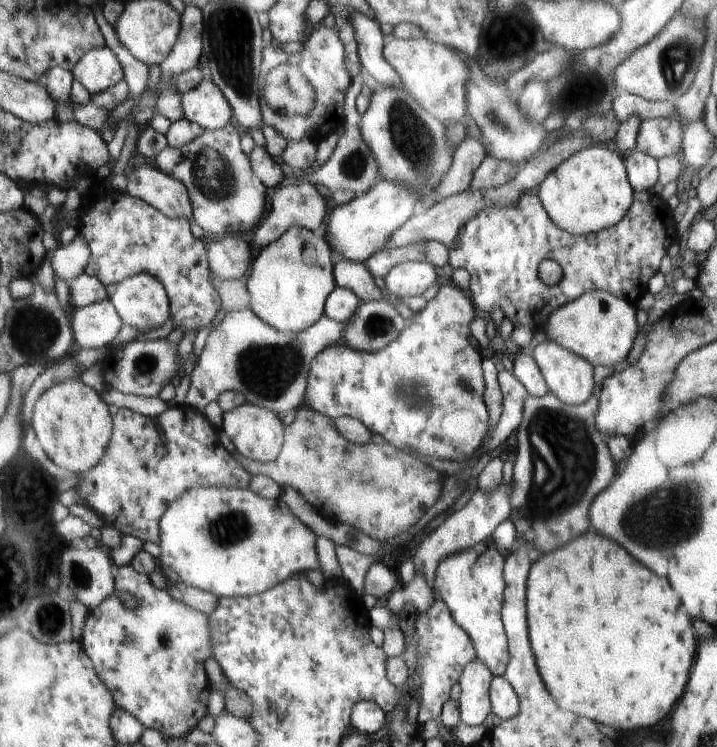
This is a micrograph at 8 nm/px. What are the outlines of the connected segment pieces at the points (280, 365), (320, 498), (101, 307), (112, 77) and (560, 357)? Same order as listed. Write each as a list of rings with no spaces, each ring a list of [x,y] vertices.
[[[248,307],[228,311],[214,327],[191,374],[188,392],[182,392],[183,404],[204,412],[206,406],[219,399],[224,392],[238,392],[246,403],[271,412],[298,409],[304,398],[308,370],[312,360],[324,348],[332,347],[345,336],[345,323],[331,320],[326,314],[302,335],[288,334],[272,328]]]
[[[308,406],[298,409],[296,419],[287,427],[286,443],[274,464],[254,464],[246,458],[242,464],[244,468],[248,468],[248,473],[252,472],[252,476],[264,474],[280,487],[294,488],[323,517],[333,522],[349,524],[379,541],[393,539],[416,524],[424,516],[424,512],[436,504],[442,490],[438,471],[412,458],[411,452],[404,452],[390,443],[354,444],[338,431],[335,424],[332,424],[332,419],[309,409]]]
[[[112,300],[80,307],[74,314],[77,345],[83,349],[112,348],[112,342],[120,336],[122,326],[122,314]]]
[[[109,45],[87,52],[73,72],[93,95],[106,92],[127,80],[123,61]]]
[[[556,341],[542,342],[535,347],[532,356],[541,370],[550,393],[554,393],[567,405],[579,405],[587,402],[594,390],[592,380],[592,364],[578,356],[575,352],[565,349]]]

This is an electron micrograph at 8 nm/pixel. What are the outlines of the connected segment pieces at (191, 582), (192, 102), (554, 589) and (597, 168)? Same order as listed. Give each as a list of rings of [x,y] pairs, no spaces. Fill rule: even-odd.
[[[198,486],[184,492],[168,508],[168,516],[159,521],[160,564],[171,568],[186,586],[191,586],[217,597],[242,598],[260,595],[278,584],[306,570],[320,570],[318,537],[297,519],[282,498],[269,500],[251,492],[250,488]]]
[[[204,77],[196,88],[184,92],[181,96],[181,105],[184,119],[198,124],[203,129],[224,128],[232,118],[230,102],[209,77]]]
[[[586,532],[584,536],[580,536],[580,540],[571,540],[570,543],[565,543],[554,552],[542,554],[536,560],[527,580],[527,623],[530,628],[531,645],[538,672],[548,692],[554,697],[560,708],[595,720],[596,724],[602,722],[612,728],[632,730],[632,728],[658,724],[662,718],[666,718],[670,714],[672,706],[680,700],[680,696],[685,694],[684,688],[687,688],[686,682],[689,682],[688,676],[691,676],[690,668],[693,668],[692,664],[695,664],[696,638],[694,638],[694,630],[692,630],[693,622],[690,622],[688,613],[684,610],[678,596],[672,592],[666,578],[660,578],[660,576],[648,572],[624,548],[620,548],[618,544],[614,544],[612,540],[608,540],[596,532]]]
[[[590,145],[564,160],[535,190],[547,215],[555,224],[573,235],[586,236],[614,227],[631,208],[632,188],[626,178],[624,162],[618,151]]]

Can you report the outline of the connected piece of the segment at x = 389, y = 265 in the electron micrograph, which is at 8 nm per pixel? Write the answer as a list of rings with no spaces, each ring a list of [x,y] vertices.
[[[412,244],[405,247],[387,247],[376,251],[370,259],[366,259],[365,267],[373,278],[385,278],[388,272],[404,261],[426,261],[423,245]]]

